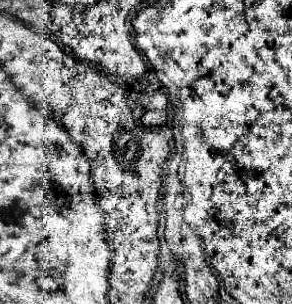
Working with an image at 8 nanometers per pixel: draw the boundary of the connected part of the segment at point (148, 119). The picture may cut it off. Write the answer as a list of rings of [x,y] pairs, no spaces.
[[[147,111],[141,121],[145,127],[163,127],[167,121],[167,111]]]

